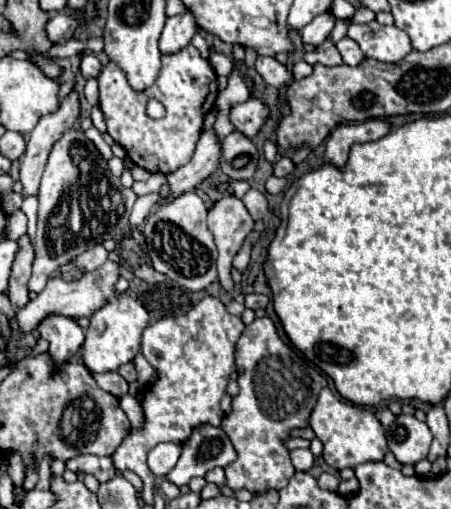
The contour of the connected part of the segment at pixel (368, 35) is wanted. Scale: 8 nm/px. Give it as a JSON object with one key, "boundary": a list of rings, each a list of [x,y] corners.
{"boundary":[[[376,21],[364,25],[350,25],[348,37],[360,45],[366,57],[384,63],[396,63],[398,59],[404,59],[412,51],[410,37],[404,31],[400,31],[394,25],[384,27]]]}

